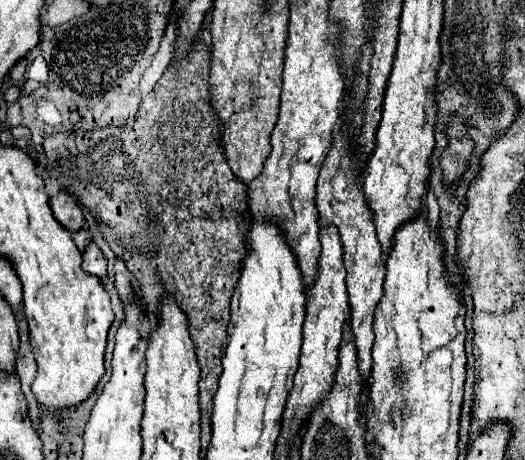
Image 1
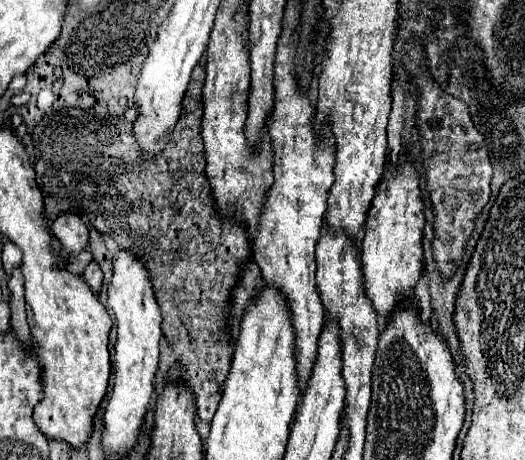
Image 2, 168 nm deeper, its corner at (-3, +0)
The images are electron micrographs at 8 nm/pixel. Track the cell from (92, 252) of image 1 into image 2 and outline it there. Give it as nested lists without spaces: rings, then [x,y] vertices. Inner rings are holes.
[[[92,260],[92,262],[86,266],[86,270],[84,270],[82,278],[86,280],[86,284],[90,286],[90,290],[92,290],[94,294],[100,294],[100,288],[102,288],[102,278],[104,278],[104,274],[102,274],[100,266],[98,266],[94,260]]]

